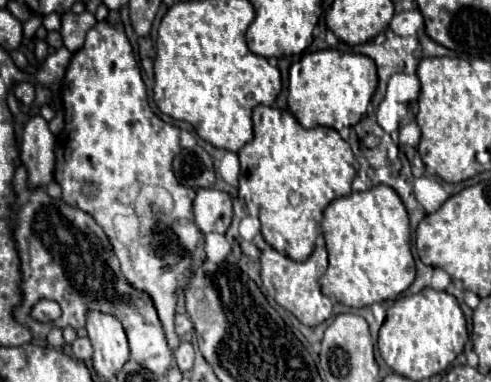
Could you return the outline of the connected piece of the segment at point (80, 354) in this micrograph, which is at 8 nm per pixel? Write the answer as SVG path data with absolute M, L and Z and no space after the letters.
M77 338L77 340L71 344L71 350L73 350L73 354L75 354L79 360L83 360L83 362L89 362L89 360L91 360L93 348L91 348L89 338Z

